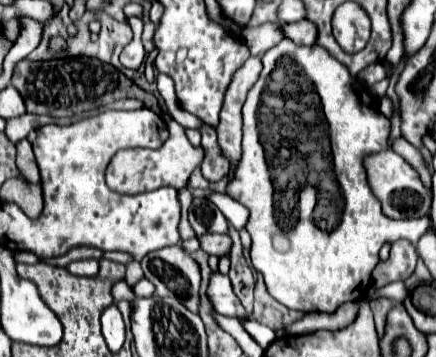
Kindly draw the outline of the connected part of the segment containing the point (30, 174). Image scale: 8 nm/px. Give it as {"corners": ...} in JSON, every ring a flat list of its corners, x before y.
{"corners":[[22,140,16,144,16,166,18,170,24,174,24,178,30,184,38,184,40,182,40,174,38,174,38,166,34,160,34,152,28,140]]}

